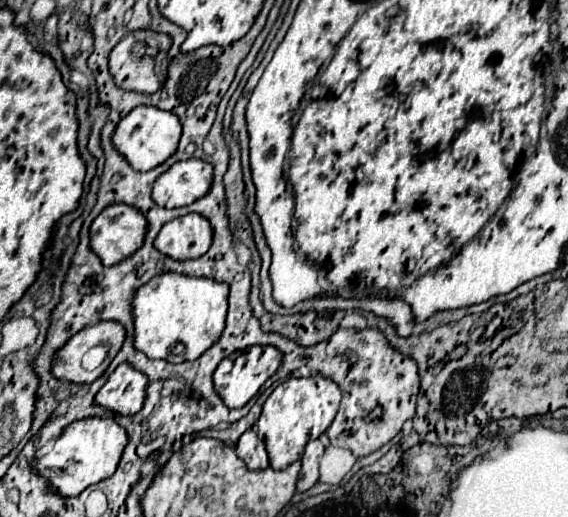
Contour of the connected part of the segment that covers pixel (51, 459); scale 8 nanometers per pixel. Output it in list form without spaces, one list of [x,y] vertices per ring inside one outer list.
[[[90,417],[76,421],[64,429],[60,439],[56,439],[54,449],[42,457],[36,459],[36,471],[60,491],[64,497],[76,497],[86,487],[100,483],[102,479],[108,479],[114,475],[118,461],[122,457],[124,447],[128,445],[128,433],[124,427],[116,423],[114,417]]]

